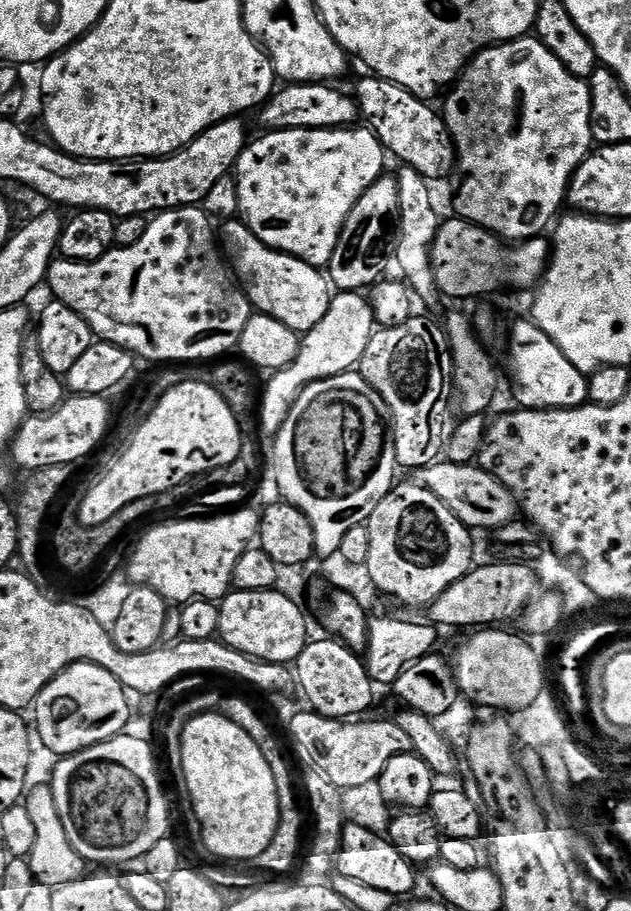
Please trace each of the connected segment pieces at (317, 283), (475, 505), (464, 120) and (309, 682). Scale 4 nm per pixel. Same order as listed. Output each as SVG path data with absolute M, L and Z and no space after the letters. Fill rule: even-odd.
M243 219L223 221L222 252L240 287L259 315L278 318L282 326L290 326L290 330L297 334L314 330L314 326L318 326L318 322L326 318L326 310L330 310L334 295L331 279L321 269L310 266L297 256L266 246L252 233Z
M437 462L421 468L415 473L415 483L422 485L426 490L442 502L467 526L469 530L489 528L495 530L503 524L508 524L518 516L518 501L508 487L492 472L485 468L471 464L450 464Z
M521 38L518 40L508 40L504 44L494 44L490 48L483 48L468 61L463 72L451 85L447 93L448 101L442 107L444 125L448 127L448 132L452 136L452 142L456 145L456 158L458 161L458 176L460 172L460 185L456 188L456 193L452 196L452 208L457 217L471 224L478 225L488 232L494 233L505 242L519 242L521 240L534 240L545 235L544 231L553 227L554 221L561 215L568 198L568 187L572 181L572 176L578 170L578 166L593 151L594 141L592 139L592 89L589 81L580 80L546 46L541 40L535 38Z
M336 638L328 640L313 639L294 661L294 680L308 699L307 707L331 720L351 721L360 718L372 704L374 681L368 673L367 663L360 660L355 651Z

